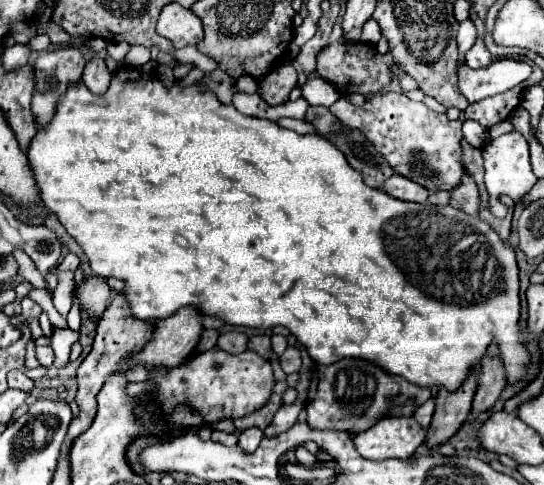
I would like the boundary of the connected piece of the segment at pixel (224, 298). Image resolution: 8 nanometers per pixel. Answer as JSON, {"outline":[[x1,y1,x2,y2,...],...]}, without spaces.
{"outline":[[116,70,112,72,110,90,102,96,92,94,82,82,76,82,60,96,52,122,38,128,26,156,44,204,58,216,66,232,78,240,94,274,122,278,126,282,124,294,128,296,128,302,132,302,132,314,140,320,160,320,172,316,180,306,200,306,202,314,218,314,218,318,228,324,252,328,272,328,282,324,308,348,310,358,318,364,332,364,346,356,364,358,418,386,446,386,448,390,456,390,462,384,470,368,480,364,486,346,496,338,508,382,520,380,526,372,528,352,522,346,518,330,520,284,516,256,512,246,500,240,486,222,452,206,412,204,392,198,384,190,372,190,370,186,364,186,360,174,348,166,344,154,326,138,318,134,296,134,294,130,280,128,272,120,244,116,232,104,222,104,212,90,202,90,198,82,182,88,180,80,176,80,166,88,156,74,142,78,142,72,138,72,138,76,132,78,132,74]]}

